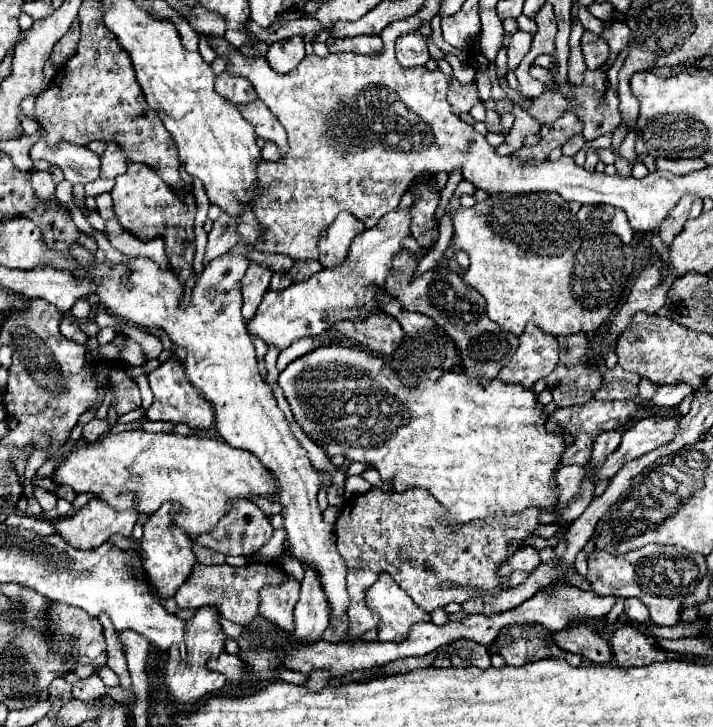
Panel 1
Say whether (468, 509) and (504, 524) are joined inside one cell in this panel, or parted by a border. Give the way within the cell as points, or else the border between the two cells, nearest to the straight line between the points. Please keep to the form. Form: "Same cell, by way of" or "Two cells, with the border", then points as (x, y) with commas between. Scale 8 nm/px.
Two cells, with the border (444, 522), (448, 522), (448, 524), (470, 523), (474, 520), (486, 520), (487, 517), (497, 515), (498, 512), (511, 514), (520, 513), (527, 509)

